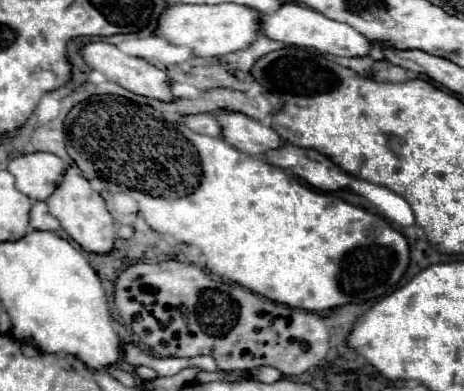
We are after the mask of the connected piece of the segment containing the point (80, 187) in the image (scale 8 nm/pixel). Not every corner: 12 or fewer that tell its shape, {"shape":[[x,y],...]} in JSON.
{"shape":[[76,166],[66,170],[50,214],[82,250],[108,254],[116,222]]}

